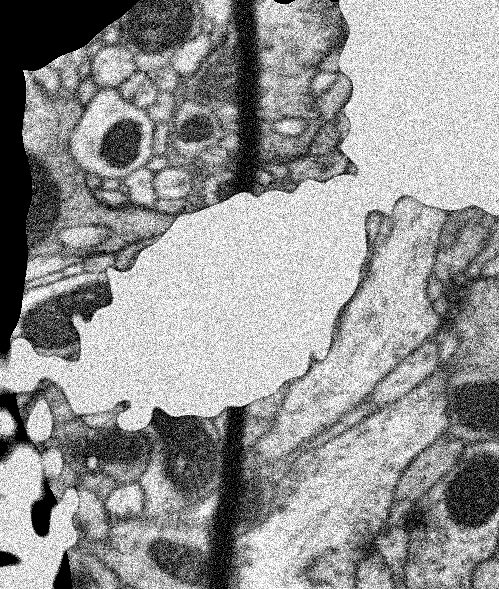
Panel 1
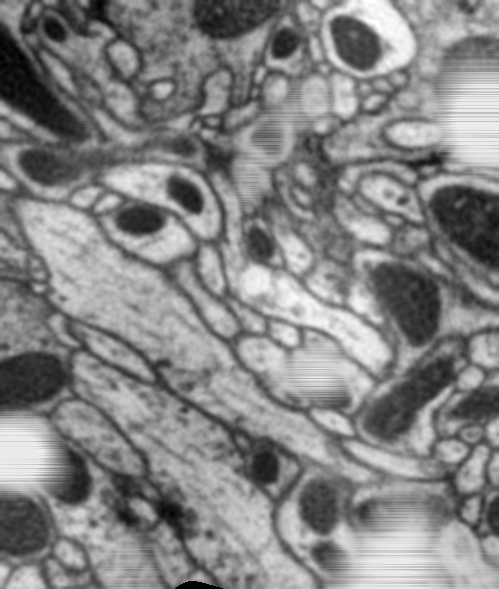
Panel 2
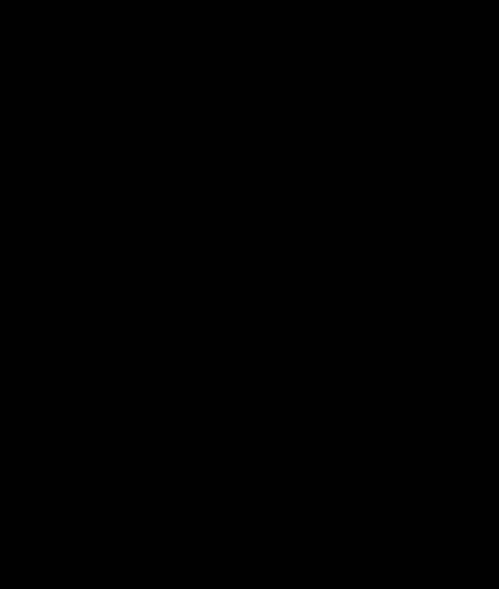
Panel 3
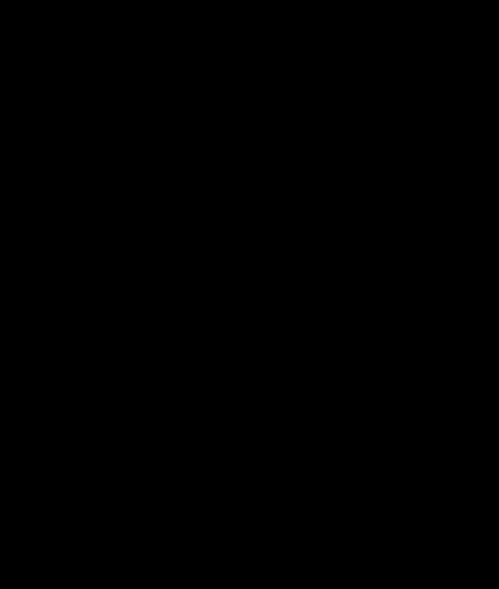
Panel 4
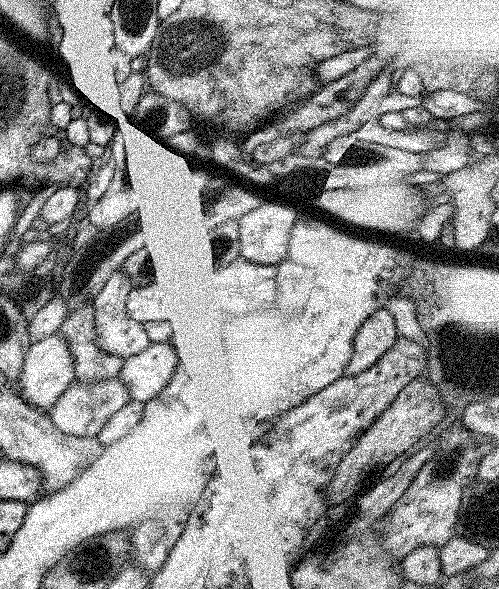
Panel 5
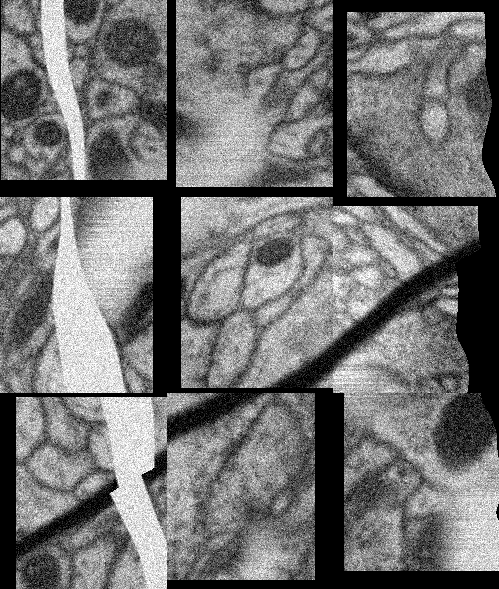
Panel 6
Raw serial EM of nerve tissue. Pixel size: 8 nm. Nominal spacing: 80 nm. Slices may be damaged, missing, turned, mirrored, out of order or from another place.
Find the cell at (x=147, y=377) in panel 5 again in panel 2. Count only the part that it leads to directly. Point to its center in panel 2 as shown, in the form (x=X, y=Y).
(x=271, y=362)

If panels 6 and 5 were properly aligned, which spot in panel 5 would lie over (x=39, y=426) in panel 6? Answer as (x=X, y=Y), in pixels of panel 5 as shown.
(x=62, y=379)

